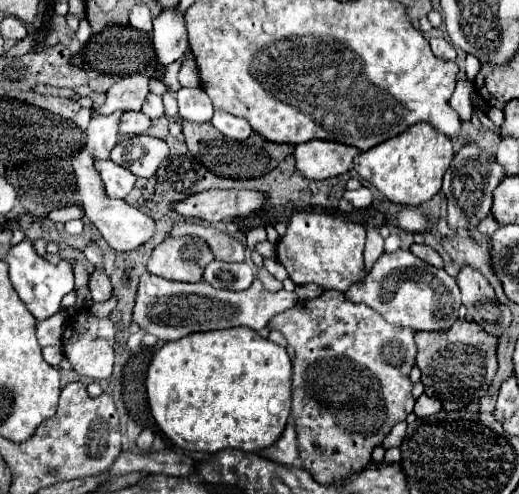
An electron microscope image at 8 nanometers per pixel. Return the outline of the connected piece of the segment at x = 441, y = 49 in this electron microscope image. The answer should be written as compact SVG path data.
M435 37L435 39L431 39L431 51L433 51L435 57L439 57L439 59L455 61L455 57L457 57L455 47L453 47L447 39L443 39L443 37Z

